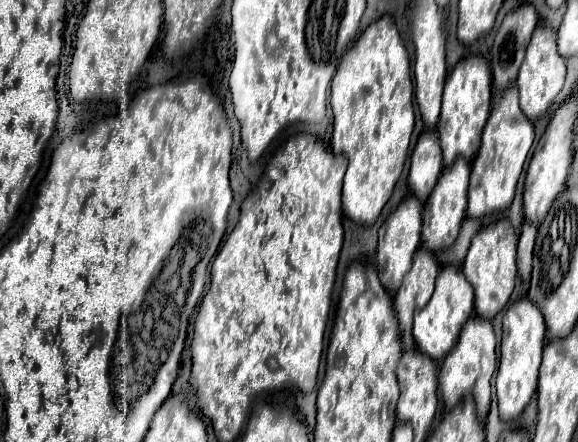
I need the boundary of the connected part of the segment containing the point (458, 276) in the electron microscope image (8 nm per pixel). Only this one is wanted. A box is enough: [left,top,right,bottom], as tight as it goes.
[413,266,473,360]

